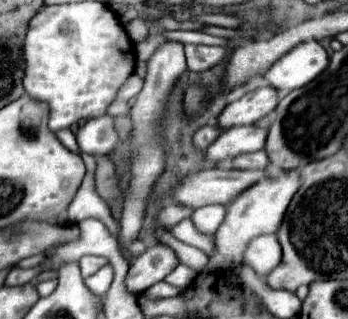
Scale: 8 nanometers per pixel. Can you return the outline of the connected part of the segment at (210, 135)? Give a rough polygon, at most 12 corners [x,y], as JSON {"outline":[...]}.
{"outline":[[204,125],[194,133],[194,145],[206,149],[222,133],[218,125]]}

